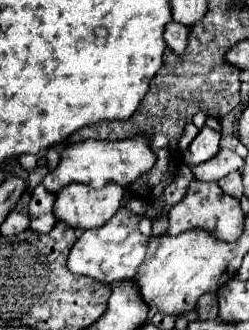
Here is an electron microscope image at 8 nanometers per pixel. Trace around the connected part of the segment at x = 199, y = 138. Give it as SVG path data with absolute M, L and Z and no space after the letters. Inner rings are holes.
M203 126L201 132L195 136L195 140L189 144L189 150L187 150L189 154L185 154L185 162L189 166L195 166L213 158L219 152L219 138L221 138L219 132Z

